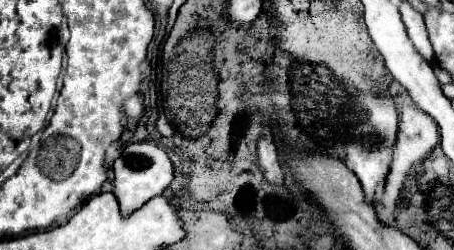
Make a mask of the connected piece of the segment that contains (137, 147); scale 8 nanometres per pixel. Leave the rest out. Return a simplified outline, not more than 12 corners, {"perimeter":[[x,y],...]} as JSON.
{"perimeter":[[151,141],[127,145],[115,161],[123,217],[161,195],[173,163]]}

